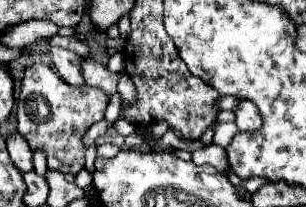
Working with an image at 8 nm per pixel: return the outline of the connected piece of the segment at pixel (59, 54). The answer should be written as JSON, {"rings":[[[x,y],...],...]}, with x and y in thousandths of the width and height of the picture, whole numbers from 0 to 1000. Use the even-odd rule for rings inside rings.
{"rings":[[[134,188],[134,198],[108,208],[101,237],[114,256],[160,256],[173,314],[186,324],[193,372],[212,401],[225,401],[232,420],[271,420],[278,411],[278,382],[265,362],[265,275],[252,256],[199,237],[199,227],[160,227],[154,188]]]}

